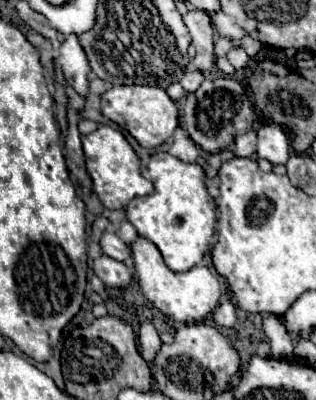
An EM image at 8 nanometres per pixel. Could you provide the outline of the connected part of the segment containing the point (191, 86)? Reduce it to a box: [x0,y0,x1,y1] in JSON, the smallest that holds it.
[180,69,204,93]

